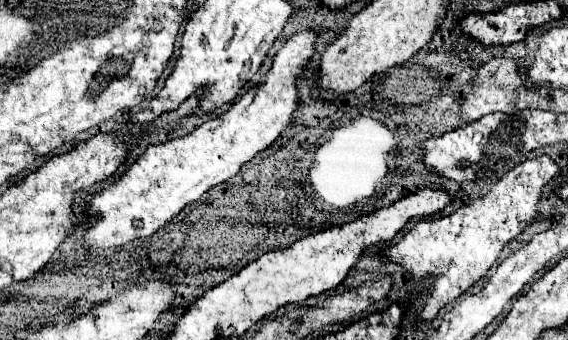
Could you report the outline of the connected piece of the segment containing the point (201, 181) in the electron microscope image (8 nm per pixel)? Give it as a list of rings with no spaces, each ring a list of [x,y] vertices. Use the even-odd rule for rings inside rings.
[[[313,28],[293,34],[275,54],[265,78],[251,86],[227,112],[197,126],[183,138],[149,146],[121,180],[93,198],[87,216],[99,216],[101,222],[91,222],[83,244],[87,248],[111,248],[151,236],[187,204],[199,200],[215,184],[229,180],[257,152],[271,146],[299,110],[297,78],[309,64],[317,38],[319,34]]]

